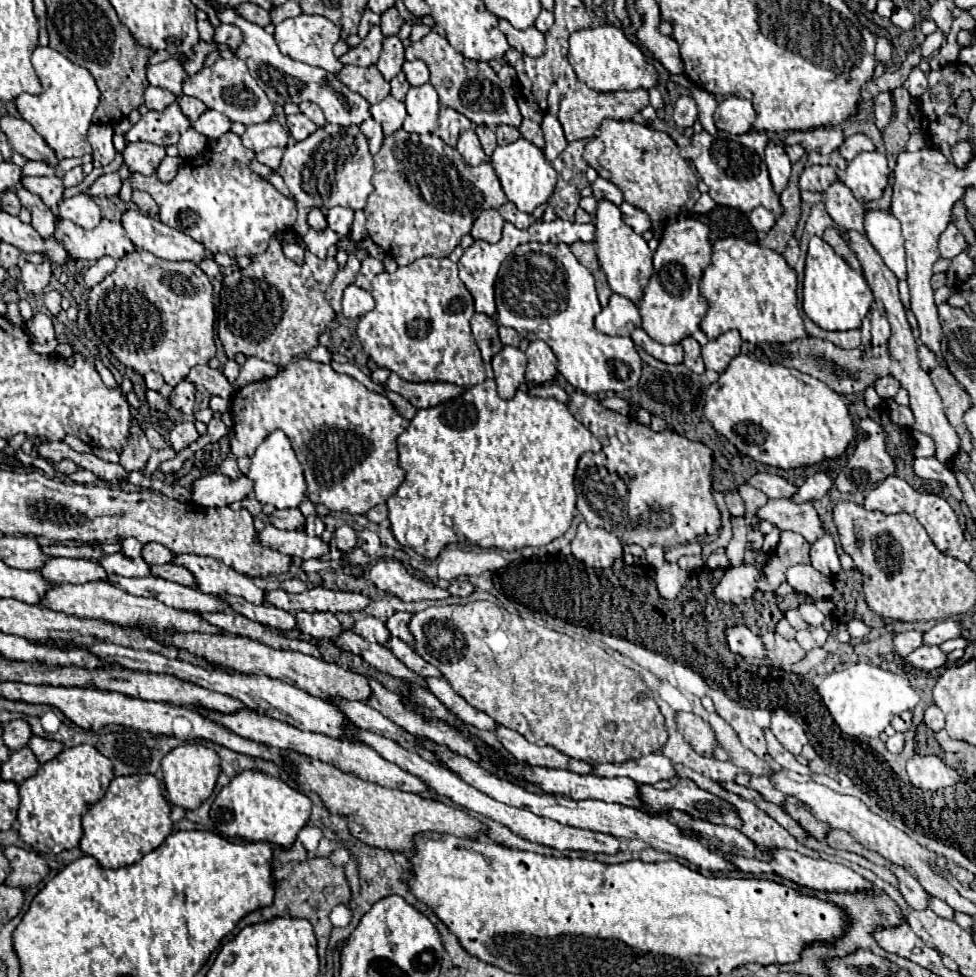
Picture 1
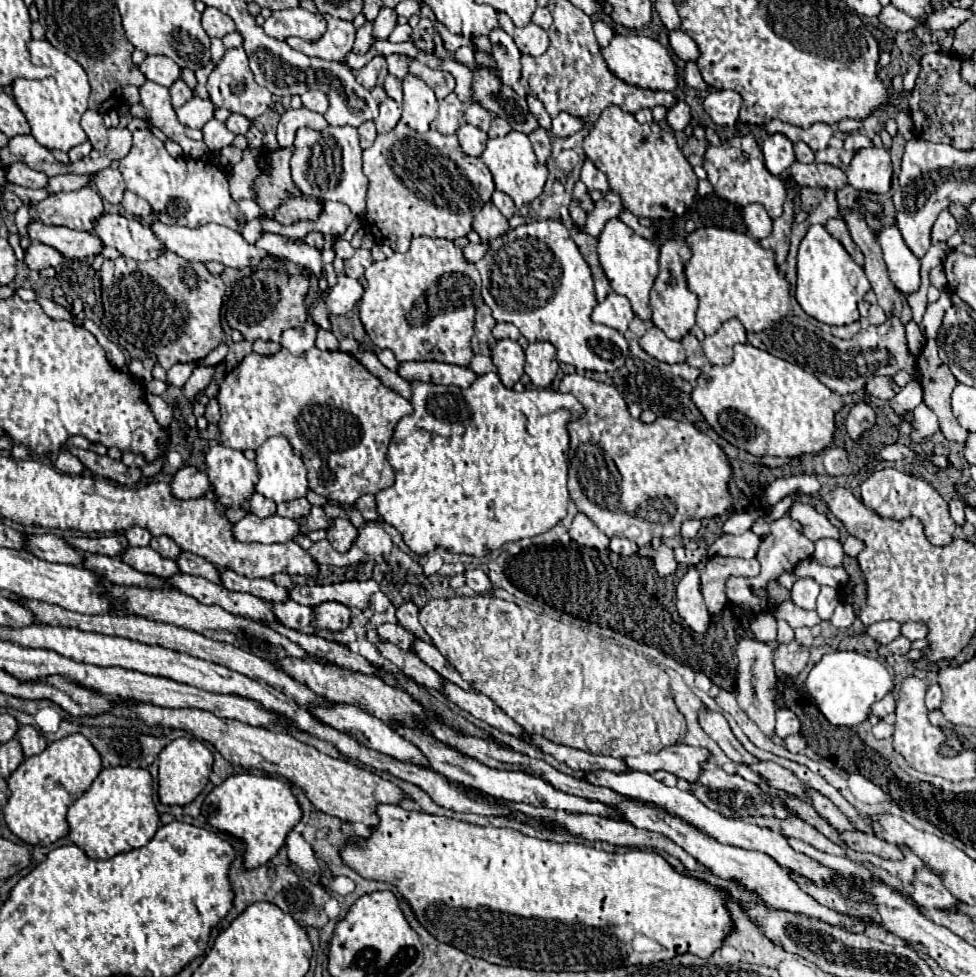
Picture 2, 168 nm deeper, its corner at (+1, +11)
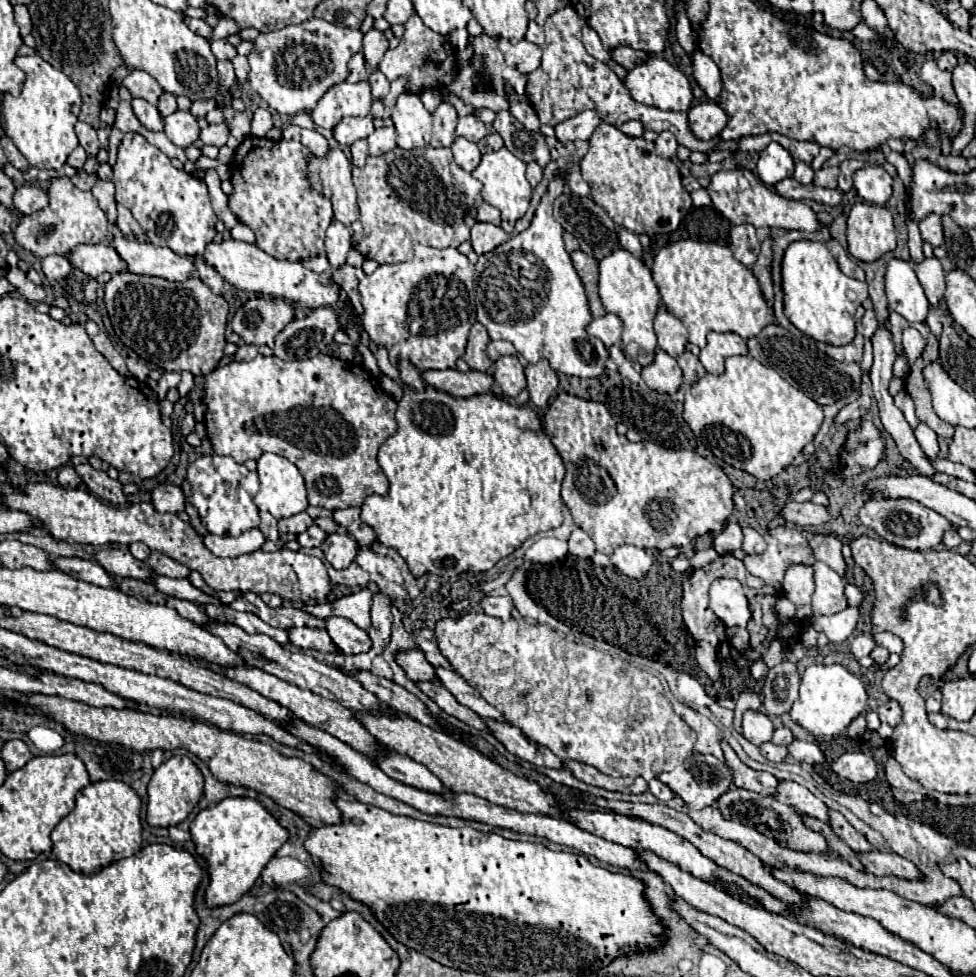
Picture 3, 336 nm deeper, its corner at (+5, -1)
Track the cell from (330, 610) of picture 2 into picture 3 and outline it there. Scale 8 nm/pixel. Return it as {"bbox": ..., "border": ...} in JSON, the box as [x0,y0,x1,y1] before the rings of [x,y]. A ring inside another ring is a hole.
{"bbox":[326,617,372,655],"border":[[[330,617],[326,619],[328,635],[336,643],[336,647],[346,655],[356,655],[362,651],[370,651],[372,639],[366,635],[364,629],[356,627],[352,621],[342,617]]]}

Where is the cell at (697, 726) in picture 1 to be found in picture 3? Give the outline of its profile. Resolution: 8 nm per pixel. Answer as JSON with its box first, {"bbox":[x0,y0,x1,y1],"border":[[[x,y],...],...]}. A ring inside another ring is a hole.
{"bbox":[722,741,778,795],"border":[[[722,741],[722,751],[726,757],[726,765],[734,769],[734,785],[736,787],[756,791],[756,793],[764,793],[764,795],[776,795],[778,779],[774,775],[764,773],[764,771],[754,771],[748,765],[744,765],[726,741]]]}

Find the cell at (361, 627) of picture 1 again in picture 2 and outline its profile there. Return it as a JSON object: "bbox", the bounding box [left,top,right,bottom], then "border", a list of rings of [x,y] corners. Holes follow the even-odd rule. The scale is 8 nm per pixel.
{"bbox":[378,623,414,651],"border":[[[382,623],[378,627],[378,633],[382,639],[398,645],[400,649],[404,651],[410,651],[412,649],[412,641],[414,641],[414,635],[408,633],[404,627],[400,627],[398,623]]]}

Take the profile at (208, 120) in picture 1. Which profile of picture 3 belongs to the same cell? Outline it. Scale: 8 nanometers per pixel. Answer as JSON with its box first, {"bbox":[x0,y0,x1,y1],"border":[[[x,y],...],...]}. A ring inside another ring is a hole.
{"bbox":[164,95,200,149],"border":[[[180,95],[178,97],[178,109],[180,111],[176,111],[176,113],[172,113],[172,115],[168,115],[164,119],[164,133],[166,133],[166,137],[174,145],[178,145],[182,149],[190,147],[198,139],[198,133],[200,133],[198,121],[188,111],[190,105],[192,105],[192,101],[188,97]]]}

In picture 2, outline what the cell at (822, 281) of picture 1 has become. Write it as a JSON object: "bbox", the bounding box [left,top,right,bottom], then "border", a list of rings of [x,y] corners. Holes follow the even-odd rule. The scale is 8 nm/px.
{"bbox":[796,225,870,325],"border":[[[812,225],[804,235],[798,251],[798,283],[796,299],[800,307],[826,325],[848,325],[860,319],[858,301],[870,291],[864,269],[854,263],[840,241],[836,241],[822,225]]]}

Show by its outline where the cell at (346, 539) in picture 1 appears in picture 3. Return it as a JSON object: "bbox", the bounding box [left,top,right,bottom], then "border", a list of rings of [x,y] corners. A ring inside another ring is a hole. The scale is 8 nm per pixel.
{"bbox":[322,533,358,569],"border":[[[330,533],[322,543],[322,551],[334,569],[346,569],[358,553],[358,543],[350,535]]]}

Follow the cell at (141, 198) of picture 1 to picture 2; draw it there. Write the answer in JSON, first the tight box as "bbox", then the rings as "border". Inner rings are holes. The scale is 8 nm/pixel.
{"bbox":[122,191,152,217],"border":[[[126,191],[124,193],[124,199],[122,199],[122,205],[128,213],[132,215],[140,215],[140,217],[148,217],[152,213],[152,207],[148,205],[148,201],[144,201],[142,197],[138,197],[136,193],[132,191]]]}

